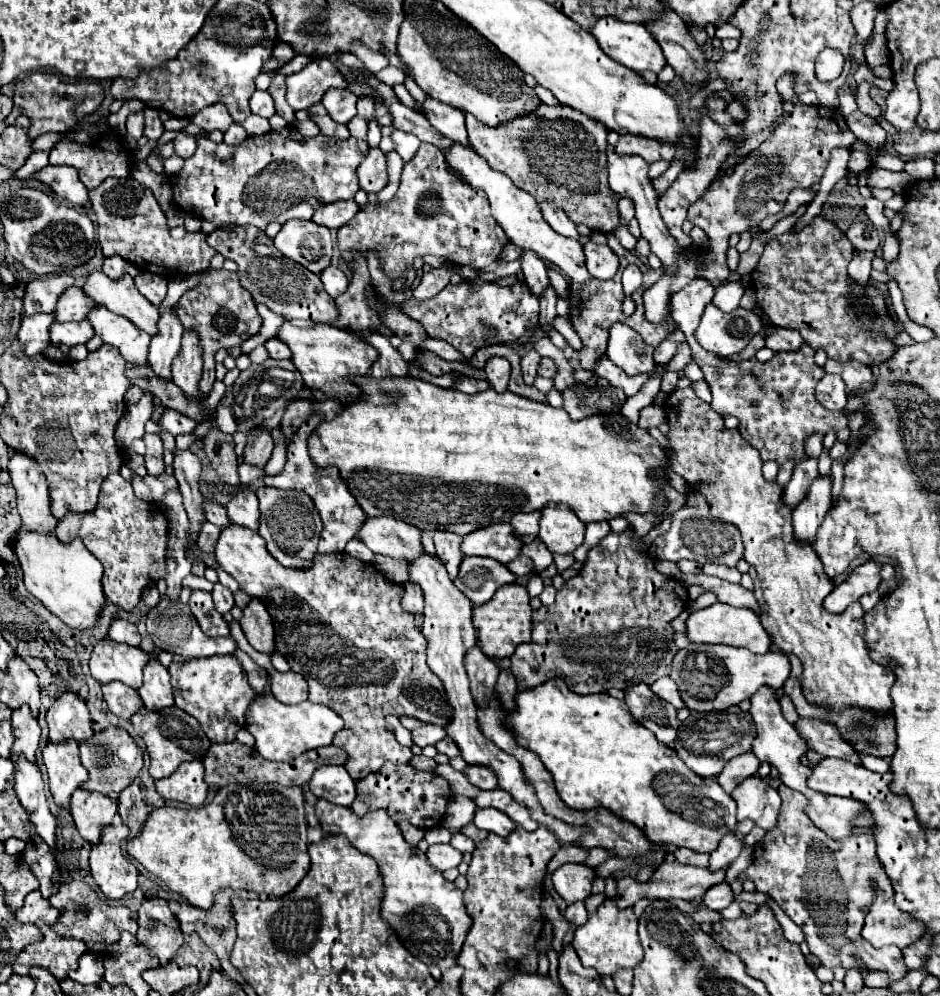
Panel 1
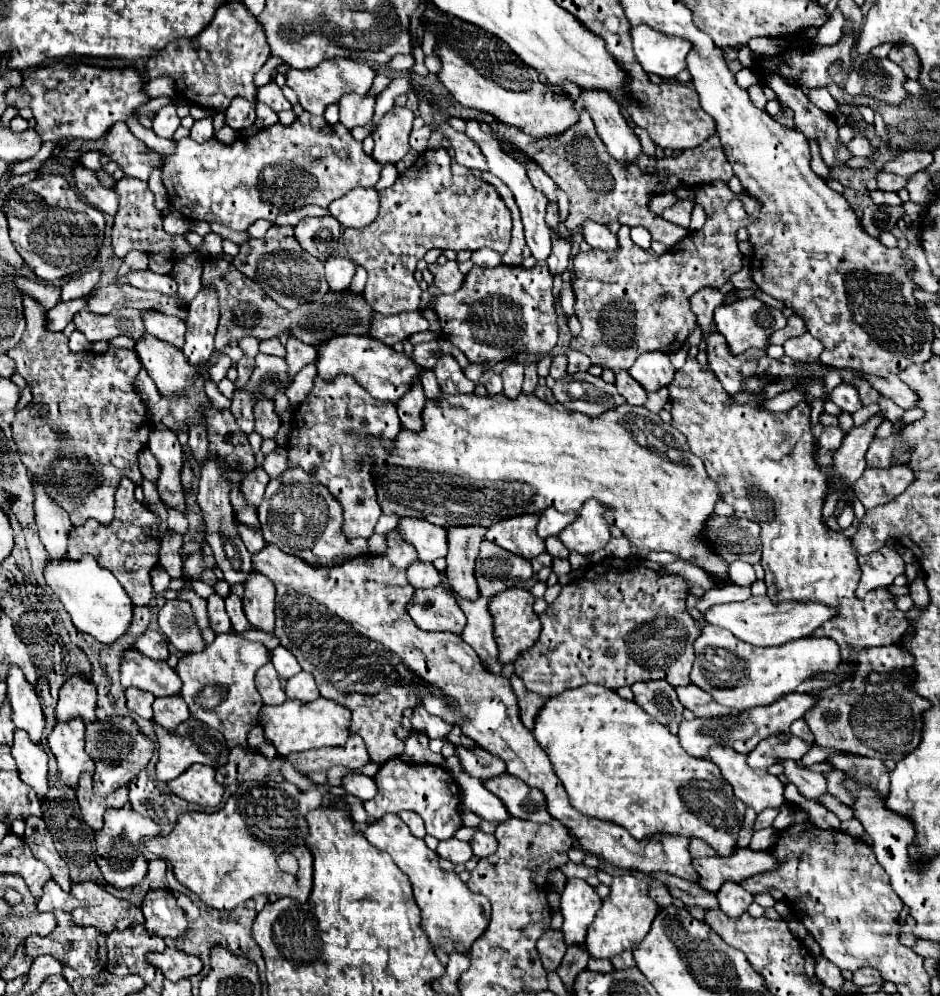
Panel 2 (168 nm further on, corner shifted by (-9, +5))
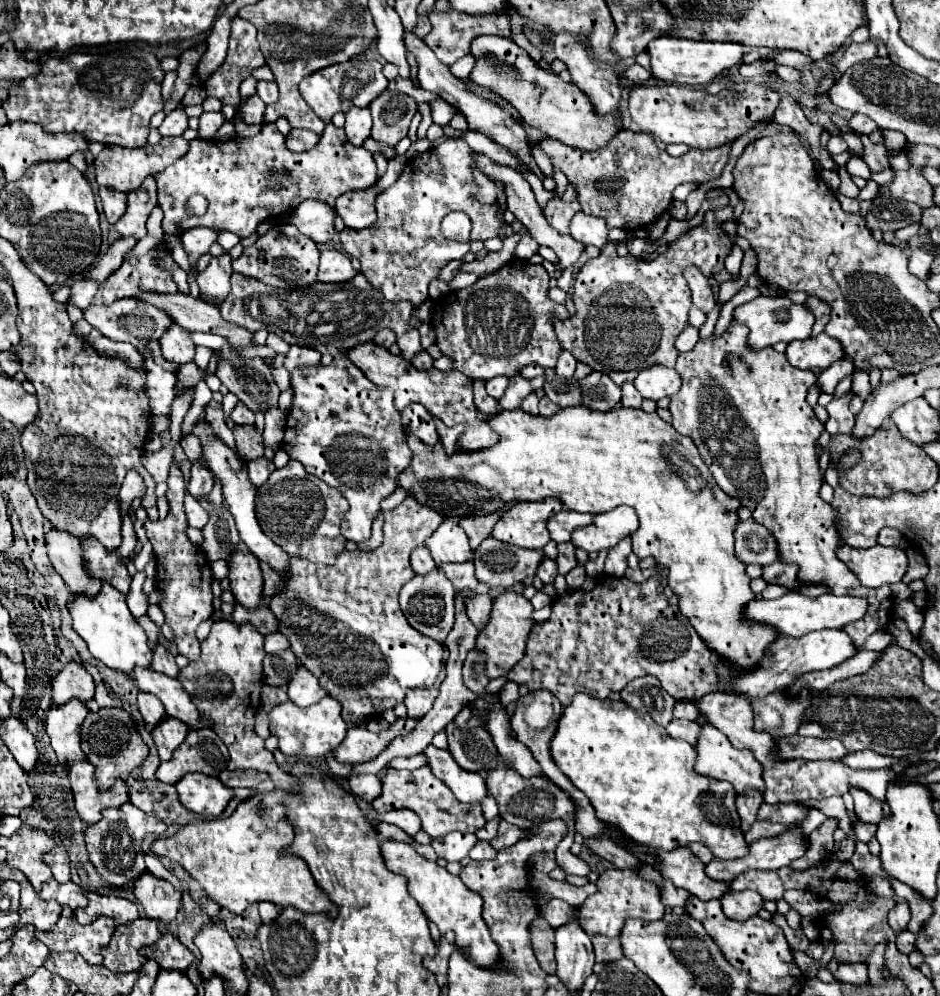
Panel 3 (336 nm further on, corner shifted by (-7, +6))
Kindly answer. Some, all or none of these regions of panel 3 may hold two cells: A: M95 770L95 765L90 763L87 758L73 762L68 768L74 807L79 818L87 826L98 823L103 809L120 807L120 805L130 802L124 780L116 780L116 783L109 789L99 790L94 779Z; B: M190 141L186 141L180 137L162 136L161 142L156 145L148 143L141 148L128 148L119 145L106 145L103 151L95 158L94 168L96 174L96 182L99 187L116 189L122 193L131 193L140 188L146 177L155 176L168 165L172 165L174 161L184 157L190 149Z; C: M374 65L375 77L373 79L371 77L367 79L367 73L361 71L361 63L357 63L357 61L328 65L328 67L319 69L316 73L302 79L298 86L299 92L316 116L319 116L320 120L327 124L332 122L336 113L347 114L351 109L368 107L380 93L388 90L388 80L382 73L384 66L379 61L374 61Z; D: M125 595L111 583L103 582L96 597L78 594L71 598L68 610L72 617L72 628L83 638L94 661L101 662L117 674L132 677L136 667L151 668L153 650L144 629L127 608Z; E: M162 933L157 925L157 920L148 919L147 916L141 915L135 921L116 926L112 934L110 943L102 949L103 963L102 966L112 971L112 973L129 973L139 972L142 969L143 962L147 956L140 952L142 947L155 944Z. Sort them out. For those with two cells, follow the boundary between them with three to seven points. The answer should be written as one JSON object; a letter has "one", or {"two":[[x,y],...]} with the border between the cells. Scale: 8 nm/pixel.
{"A":"one","B":"one","C":"one","D":"one","E":"one"}

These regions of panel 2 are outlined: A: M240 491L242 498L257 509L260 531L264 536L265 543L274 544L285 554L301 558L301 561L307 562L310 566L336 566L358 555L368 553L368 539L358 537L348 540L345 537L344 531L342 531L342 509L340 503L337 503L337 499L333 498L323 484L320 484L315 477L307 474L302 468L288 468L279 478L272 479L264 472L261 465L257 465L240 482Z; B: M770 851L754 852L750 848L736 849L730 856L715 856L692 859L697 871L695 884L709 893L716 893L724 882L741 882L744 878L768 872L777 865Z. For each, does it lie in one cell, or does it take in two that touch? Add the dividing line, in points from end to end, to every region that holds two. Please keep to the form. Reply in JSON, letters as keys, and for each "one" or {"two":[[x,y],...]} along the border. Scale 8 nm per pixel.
{"A":{"two":[[271,478],[265,486],[263,497],[257,509]]},"B":"one"}

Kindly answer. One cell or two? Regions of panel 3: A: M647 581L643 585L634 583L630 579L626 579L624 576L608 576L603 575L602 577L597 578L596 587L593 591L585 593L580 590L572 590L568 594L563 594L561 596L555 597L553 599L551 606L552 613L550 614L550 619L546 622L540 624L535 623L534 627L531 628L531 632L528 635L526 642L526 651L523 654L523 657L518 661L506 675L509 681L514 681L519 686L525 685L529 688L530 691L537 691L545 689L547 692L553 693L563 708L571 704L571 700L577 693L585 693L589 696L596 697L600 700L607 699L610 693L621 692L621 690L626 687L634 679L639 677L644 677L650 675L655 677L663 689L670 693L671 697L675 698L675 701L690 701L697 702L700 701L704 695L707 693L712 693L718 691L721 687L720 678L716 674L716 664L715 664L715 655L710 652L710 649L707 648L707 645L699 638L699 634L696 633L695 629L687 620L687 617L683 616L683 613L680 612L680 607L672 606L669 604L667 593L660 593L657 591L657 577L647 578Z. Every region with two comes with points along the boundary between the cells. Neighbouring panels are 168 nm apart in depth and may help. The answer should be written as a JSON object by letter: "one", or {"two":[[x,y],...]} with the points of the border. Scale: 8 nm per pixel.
{"A":"one"}

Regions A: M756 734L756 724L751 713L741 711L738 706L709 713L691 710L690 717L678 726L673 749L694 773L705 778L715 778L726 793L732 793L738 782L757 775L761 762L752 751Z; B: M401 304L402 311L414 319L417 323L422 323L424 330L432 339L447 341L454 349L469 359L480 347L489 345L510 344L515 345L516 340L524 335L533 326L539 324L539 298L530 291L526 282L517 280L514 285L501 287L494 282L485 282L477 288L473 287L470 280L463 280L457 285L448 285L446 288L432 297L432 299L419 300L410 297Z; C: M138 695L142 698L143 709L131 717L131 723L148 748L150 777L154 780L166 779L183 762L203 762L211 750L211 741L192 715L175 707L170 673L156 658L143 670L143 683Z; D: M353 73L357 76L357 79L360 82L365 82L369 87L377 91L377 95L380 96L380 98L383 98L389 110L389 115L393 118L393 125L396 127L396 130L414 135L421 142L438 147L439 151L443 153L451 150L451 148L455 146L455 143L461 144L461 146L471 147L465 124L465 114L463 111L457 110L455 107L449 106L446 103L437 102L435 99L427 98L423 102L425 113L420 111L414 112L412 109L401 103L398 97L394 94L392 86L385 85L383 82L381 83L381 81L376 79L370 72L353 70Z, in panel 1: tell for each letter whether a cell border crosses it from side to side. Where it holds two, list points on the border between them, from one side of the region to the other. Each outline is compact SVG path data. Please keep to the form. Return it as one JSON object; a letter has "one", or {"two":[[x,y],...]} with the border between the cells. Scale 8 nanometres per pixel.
{"A":{"two":[[751,750],[734,756],[718,773],[716,778]]},"B":"one","C":{"two":[[174,706],[167,706],[162,710],[153,711],[143,708]]},"D":{"two":[[424,113],[427,120],[441,134],[455,142]]}}

